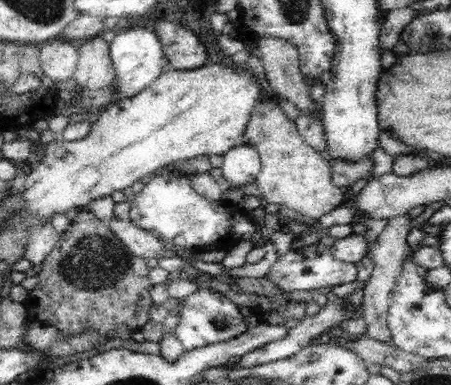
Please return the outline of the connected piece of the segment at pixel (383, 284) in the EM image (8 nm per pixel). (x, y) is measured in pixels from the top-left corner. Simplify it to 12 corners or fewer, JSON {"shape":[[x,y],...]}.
{"shape":[[409,213],[391,218],[370,246],[364,286],[366,333],[393,343],[389,294],[410,255]]}

